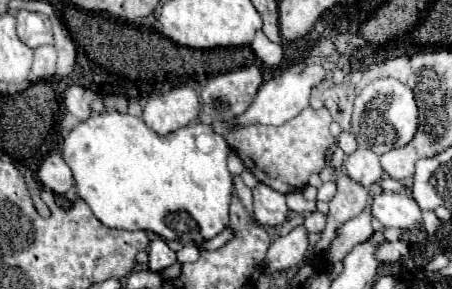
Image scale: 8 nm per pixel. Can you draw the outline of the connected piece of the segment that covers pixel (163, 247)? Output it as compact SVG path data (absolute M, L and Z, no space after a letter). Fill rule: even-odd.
M155 238L149 244L149 270L159 272L171 264L175 264L177 256L175 252L167 246L167 242L163 238Z

